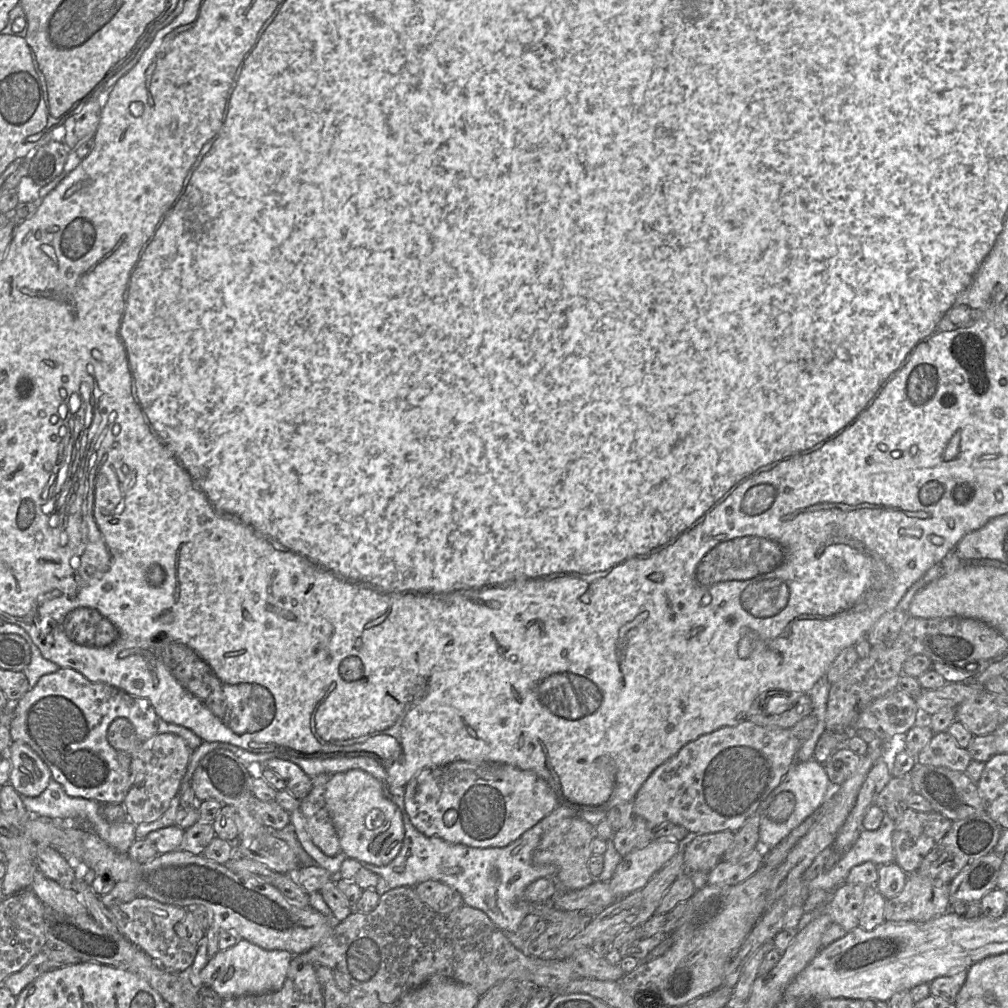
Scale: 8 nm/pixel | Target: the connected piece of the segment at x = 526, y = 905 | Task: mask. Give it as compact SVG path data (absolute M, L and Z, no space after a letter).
M387 777L387 783L382 783L384 796L393 802L402 813L402 820L405 829L402 847L394 860L385 866L375 866L361 863L366 869L376 873L383 878L386 889L397 887L415 887L417 884L427 880L437 880L457 890L463 899L464 905L483 911L490 920L504 932L517 932L520 923L525 916L541 903L531 903L524 898L524 892L528 885L543 877L556 877L558 867L556 865L536 866L532 862L532 855L539 844L543 834L565 818L572 818L577 815L567 805L560 803L549 815L540 820L535 826L527 830L517 840L505 847L475 848L463 844L451 844L439 837L427 837L420 833L410 822L404 807L405 787L393 787Z

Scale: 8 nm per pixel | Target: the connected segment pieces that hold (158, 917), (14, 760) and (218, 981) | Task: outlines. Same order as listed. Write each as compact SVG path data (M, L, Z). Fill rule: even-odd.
M138 896L130 902L115 905L109 909L115 917L119 932L155 962L167 971L187 972L189 970L197 954L198 945L180 938L175 931L176 924L187 914L186 908Z
M21 741L12 742L3 757L12 763L9 783L19 795L35 798L47 788L51 772L30 746Z
M239 939L234 946L219 951L210 959L200 972L201 985L211 988L222 1000L276 992L286 980L293 957L288 951L265 950L247 940Z

